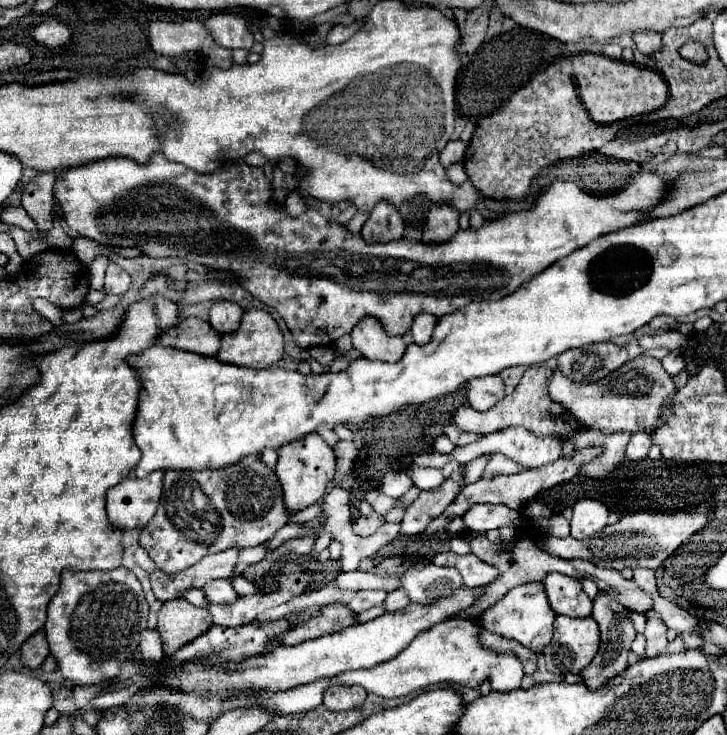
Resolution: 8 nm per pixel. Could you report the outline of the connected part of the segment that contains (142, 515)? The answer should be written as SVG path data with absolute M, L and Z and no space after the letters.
M151 472L151 476L139 480L139 478L125 478L117 486L113 486L107 492L107 516L111 524L119 530L133 530L133 528L143 528L151 518L155 516L159 498L161 498L161 488L163 488L163 472Z

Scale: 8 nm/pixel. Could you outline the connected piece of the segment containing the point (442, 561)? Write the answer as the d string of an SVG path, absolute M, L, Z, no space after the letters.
M441 552L441 554L433 556L431 562L435 562L437 566L451 566L451 568L459 570L465 588L485 586L485 584L489 584L493 578L497 578L497 574L499 574L497 568L493 568L493 566L487 564L487 562L483 562L483 560L477 558L475 554L457 556L457 554L453 554L453 552Z

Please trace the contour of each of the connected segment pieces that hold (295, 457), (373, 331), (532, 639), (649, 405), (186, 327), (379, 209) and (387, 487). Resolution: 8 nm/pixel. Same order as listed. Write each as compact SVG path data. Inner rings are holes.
M319 434L305 436L303 440L297 440L293 444L285 444L283 448L279 448L279 462L277 462L275 474L283 488L285 508L291 514L295 514L311 504L317 504L325 496L327 486L333 480L333 470L335 470L333 450Z
M363 318L351 332L353 348L369 360L397 362L405 352L403 336L391 336L375 318Z
M527 582L523 586L513 588L507 592L499 602L495 602L487 612L483 612L477 620L485 630L495 632L499 636L517 640L531 652L541 652L553 638L553 622L555 612L551 612L551 606L547 604L547 596L543 592L543 584L539 582Z
M637 356L611 372L601 384L585 384L577 386L569 382L561 372L553 372L549 394L555 402L563 404L567 410L571 410L573 416L577 416L583 426L597 428L603 434L615 434L615 432L653 432L659 422L663 422L663 412L675 398L675 382L673 378L663 370L661 362L651 356ZM611 382L611 390L603 390L601 386L607 386Z
M185 318L175 330L161 334L161 344L177 350L187 350L203 356L215 356L219 352L221 334L211 328L211 324L199 318Z
M379 202L369 220L365 222L363 230L361 230L363 240L367 242L391 242L391 240L399 240L403 236L403 220L401 214L395 212L395 208L387 202Z
M387 472L383 476L381 490L391 498L401 498L407 494L411 486L413 486L413 480L405 472Z

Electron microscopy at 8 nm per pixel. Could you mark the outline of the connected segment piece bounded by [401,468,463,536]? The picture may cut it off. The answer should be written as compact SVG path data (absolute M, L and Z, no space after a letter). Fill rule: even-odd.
M463 468L459 472L455 472L455 476L451 480L445 480L441 488L421 492L421 496L407 508L407 512L401 520L401 534L415 536L421 530L425 530L429 520L443 514L445 508L455 500L455 496L463 488L461 474L463 474Z

